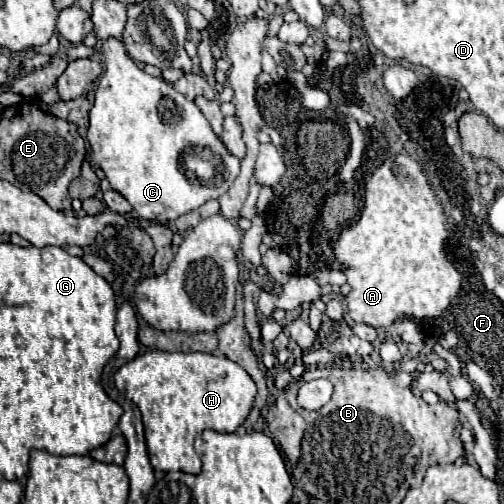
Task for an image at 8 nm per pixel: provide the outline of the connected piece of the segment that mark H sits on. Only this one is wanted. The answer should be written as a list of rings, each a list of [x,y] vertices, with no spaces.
[[[147,350],[137,358],[129,360],[121,370],[115,374],[117,390],[135,402],[143,414],[145,424],[145,440],[149,450],[149,460],[155,470],[161,472],[187,472],[199,474],[202,468],[200,457],[193,448],[195,436],[203,430],[217,430],[217,432],[235,432],[249,416],[253,408],[253,400],[257,394],[257,386],[253,378],[235,362],[225,356],[203,354],[203,352],[161,352],[161,350]]]

